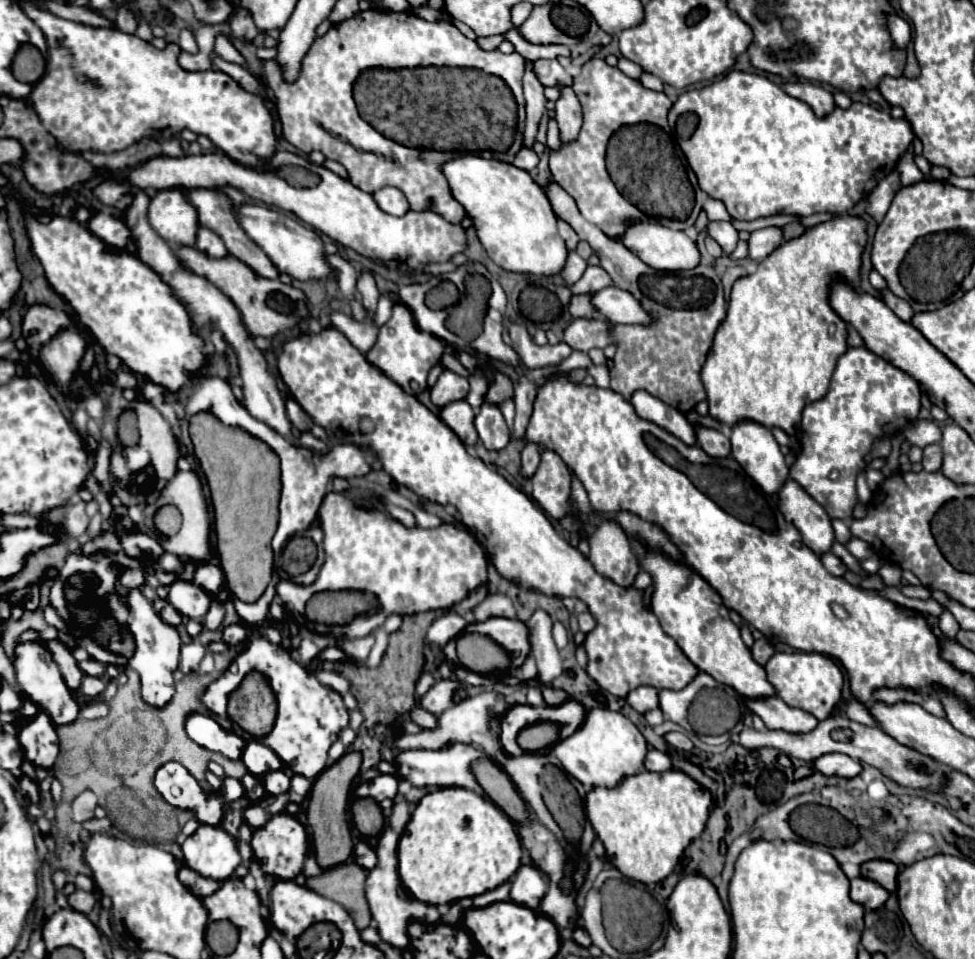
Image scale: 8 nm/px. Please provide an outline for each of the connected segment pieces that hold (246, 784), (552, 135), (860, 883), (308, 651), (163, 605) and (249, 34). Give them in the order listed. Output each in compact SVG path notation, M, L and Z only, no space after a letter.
M245 774L243 780L241 780L241 784L243 784L243 788L245 788L245 794L247 794L253 802L255 802L255 800L261 800L261 798L265 796L265 788L263 788L263 784L261 784L261 780L259 780L257 776Z
M549 118L547 122L547 148L559 148L561 146L561 136L559 136L559 126L555 118Z
M859 876L851 880L851 898L865 908L879 908L889 898L889 892L881 888L881 884Z
M303 640L299 646L299 656L301 656L301 664L309 664L311 660L315 660L319 656L319 648L313 642Z
M155 600L155 608L157 608L157 612L159 612L159 616L167 622L167 624L173 624L173 626L179 626L181 624L181 614L167 602L167 600Z
M239 8L231 14L229 18L231 22L231 34L233 38L241 38L241 40L253 40L259 34L259 28L255 26L251 14L245 8Z

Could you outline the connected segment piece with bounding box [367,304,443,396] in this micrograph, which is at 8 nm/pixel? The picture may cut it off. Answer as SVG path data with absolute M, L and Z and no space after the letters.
M395 304L393 316L389 318L389 322L385 322L381 326L381 334L377 338L377 344L371 348L371 352L367 352L367 360L371 360L371 364L381 368L405 392L419 396L421 392L427 390L427 374L439 362L441 354L443 354L441 340L437 336L417 328L413 314L409 312L407 306Z

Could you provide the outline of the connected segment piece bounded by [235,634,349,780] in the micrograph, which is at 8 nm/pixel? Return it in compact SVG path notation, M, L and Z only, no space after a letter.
M259 634L249 640L249 648L241 656L237 656L235 662L239 662L236 664L242 677L246 676L249 670L257 670L267 676L279 702L275 726L267 736L261 738L261 742L269 746L293 772L315 780L317 774L327 768L329 746L349 726L349 714L341 694L323 686L311 672L299 666L287 650Z

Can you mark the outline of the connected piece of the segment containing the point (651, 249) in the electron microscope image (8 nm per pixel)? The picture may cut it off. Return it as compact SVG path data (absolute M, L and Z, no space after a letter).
M635 222L635 224L627 226L625 234L621 234L619 240L633 254L637 254L647 266L663 270L663 272L689 270L699 264L699 250L697 250L695 242L685 232L677 232L677 230L671 230L671 228L655 224L655 222Z

